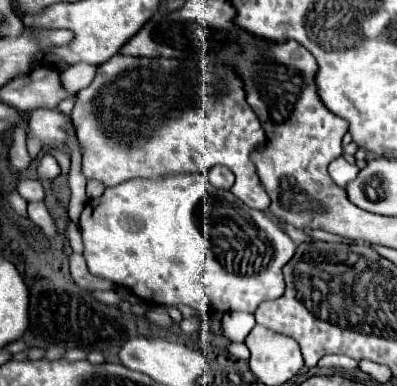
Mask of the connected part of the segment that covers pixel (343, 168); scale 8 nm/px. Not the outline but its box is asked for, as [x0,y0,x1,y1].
[328,156,360,190]

